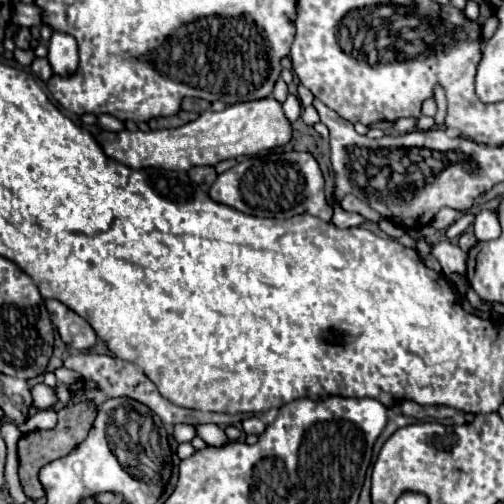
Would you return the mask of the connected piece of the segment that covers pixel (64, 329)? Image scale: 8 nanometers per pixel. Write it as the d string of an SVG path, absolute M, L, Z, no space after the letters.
M46 300L46 308L50 312L52 324L56 326L60 338L68 346L72 346L76 350L88 350L88 348L92 348L96 344L96 332L76 312L66 308L58 300Z

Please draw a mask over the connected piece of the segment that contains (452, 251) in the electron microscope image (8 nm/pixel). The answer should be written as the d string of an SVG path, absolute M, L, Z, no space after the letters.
M448 240L438 242L432 248L432 256L440 262L444 274L452 274L452 272L464 274L466 272L466 252L462 252L458 246L454 246Z

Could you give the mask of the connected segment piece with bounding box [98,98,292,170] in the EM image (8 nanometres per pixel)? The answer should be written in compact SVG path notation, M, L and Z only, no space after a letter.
M262 98L254 102L240 102L222 112L206 110L194 122L170 130L150 132L100 132L98 142L106 156L126 164L128 168L164 168L164 170L190 170L194 166L216 166L220 160L252 156L260 150L284 146L292 138L292 128L282 112L280 102Z

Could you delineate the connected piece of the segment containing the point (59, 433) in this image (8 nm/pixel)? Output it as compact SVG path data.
M78 402L78 404L68 404L64 406L62 410L58 410L58 426L52 428L52 430L36 430L32 434L26 434L28 436L28 444L22 440L22 448L24 448L24 454L18 458L20 460L20 466L18 466L18 474L20 474L20 482L22 482L22 488L24 488L24 494L32 500L36 498L42 498L44 496L44 488L38 480L38 470L56 460L56 458L62 458L62 456L68 456L90 432L92 428L92 422L96 418L96 406L94 402Z

